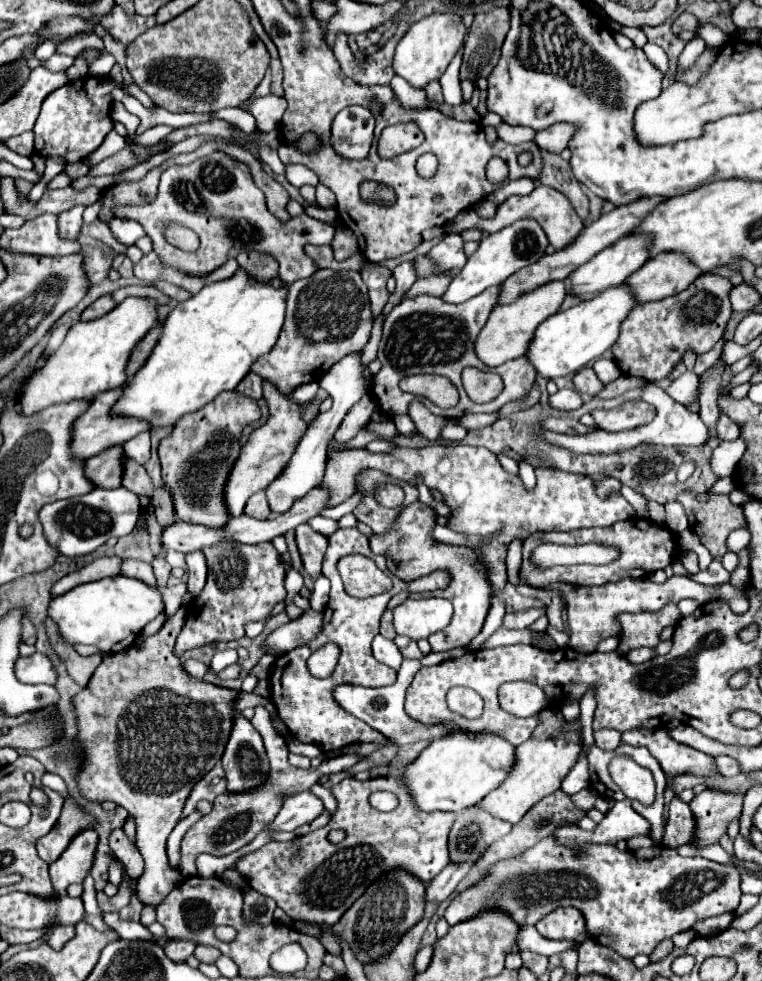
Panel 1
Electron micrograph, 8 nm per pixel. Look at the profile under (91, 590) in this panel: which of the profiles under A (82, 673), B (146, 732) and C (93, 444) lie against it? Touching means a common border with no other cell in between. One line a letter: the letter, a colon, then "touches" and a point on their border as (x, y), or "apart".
A: touches (59, 631)
B: touches (121, 651)
C: apart

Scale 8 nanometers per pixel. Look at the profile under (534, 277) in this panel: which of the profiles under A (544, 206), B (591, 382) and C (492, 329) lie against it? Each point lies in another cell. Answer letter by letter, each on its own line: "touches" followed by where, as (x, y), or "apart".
A: touches (572, 241)
B: apart
C: touches (532, 290)

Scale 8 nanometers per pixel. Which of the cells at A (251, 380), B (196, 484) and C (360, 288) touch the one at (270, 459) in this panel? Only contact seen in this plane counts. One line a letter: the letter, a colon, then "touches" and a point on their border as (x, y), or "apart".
A: touches (262, 389)
B: touches (227, 480)
C: touches (275, 387)

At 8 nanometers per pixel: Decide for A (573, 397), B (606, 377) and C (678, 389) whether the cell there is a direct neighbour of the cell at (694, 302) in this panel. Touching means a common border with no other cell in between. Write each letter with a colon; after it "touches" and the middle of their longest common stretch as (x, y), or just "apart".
A: apart
B: touches (617, 366)
C: touches (689, 350)

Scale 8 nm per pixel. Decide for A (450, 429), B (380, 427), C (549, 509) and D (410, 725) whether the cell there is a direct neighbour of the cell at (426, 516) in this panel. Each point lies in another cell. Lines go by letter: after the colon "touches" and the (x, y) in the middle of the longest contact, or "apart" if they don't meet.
A: apart
B: apart
C: touches (483, 622)
D: touches (448, 650)

